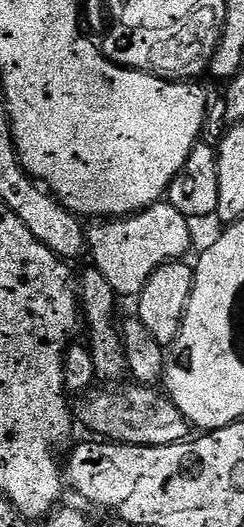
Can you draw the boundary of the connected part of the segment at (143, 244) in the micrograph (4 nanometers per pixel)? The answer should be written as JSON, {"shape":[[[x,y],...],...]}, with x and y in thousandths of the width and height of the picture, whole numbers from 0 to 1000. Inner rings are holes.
{"shape":[[[680,381],[631,385],[533,412],[406,419],[373,429],[389,431],[361,429],[348,438],[369,497],[406,512],[414,526],[463,541],[488,564],[574,560],[648,507],[746,493],[762,486],[750,482],[783,469],[787,425]]]}

